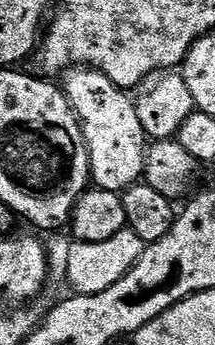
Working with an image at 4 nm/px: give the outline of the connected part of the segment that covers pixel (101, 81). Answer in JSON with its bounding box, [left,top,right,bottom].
[62,67,146,193]

